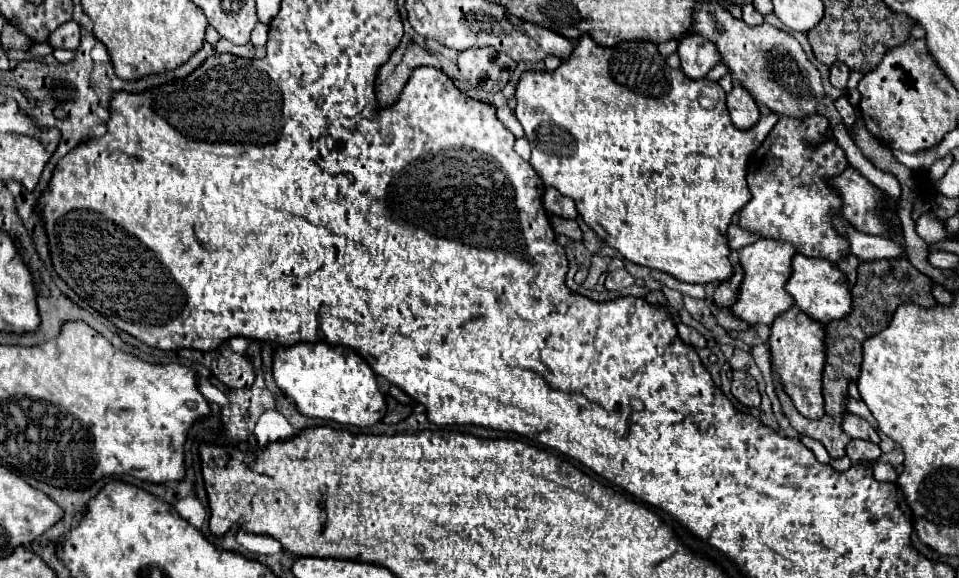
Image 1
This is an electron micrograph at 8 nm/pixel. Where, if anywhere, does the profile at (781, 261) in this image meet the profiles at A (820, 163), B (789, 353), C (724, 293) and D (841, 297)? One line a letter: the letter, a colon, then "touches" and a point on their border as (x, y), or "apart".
A: touches (781, 241)
B: touches (781, 313)
C: touches (739, 282)
D: touches (787, 280)

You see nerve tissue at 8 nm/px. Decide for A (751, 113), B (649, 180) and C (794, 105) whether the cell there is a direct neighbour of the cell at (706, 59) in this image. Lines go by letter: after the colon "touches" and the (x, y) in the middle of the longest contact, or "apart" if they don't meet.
A: apart
B: touches (690, 77)
C: touches (709, 41)

